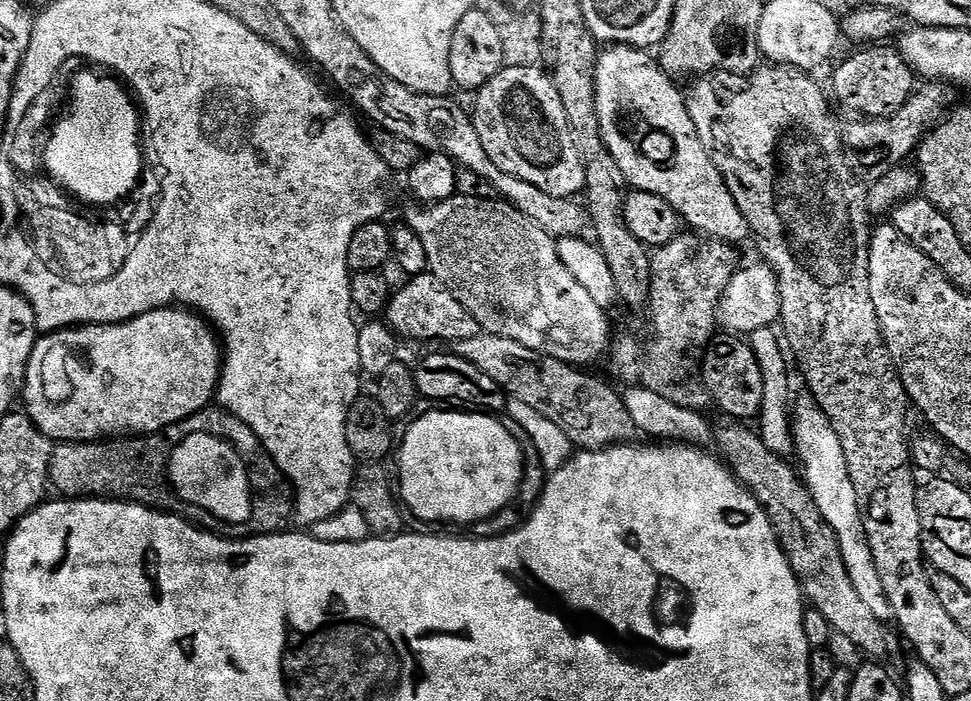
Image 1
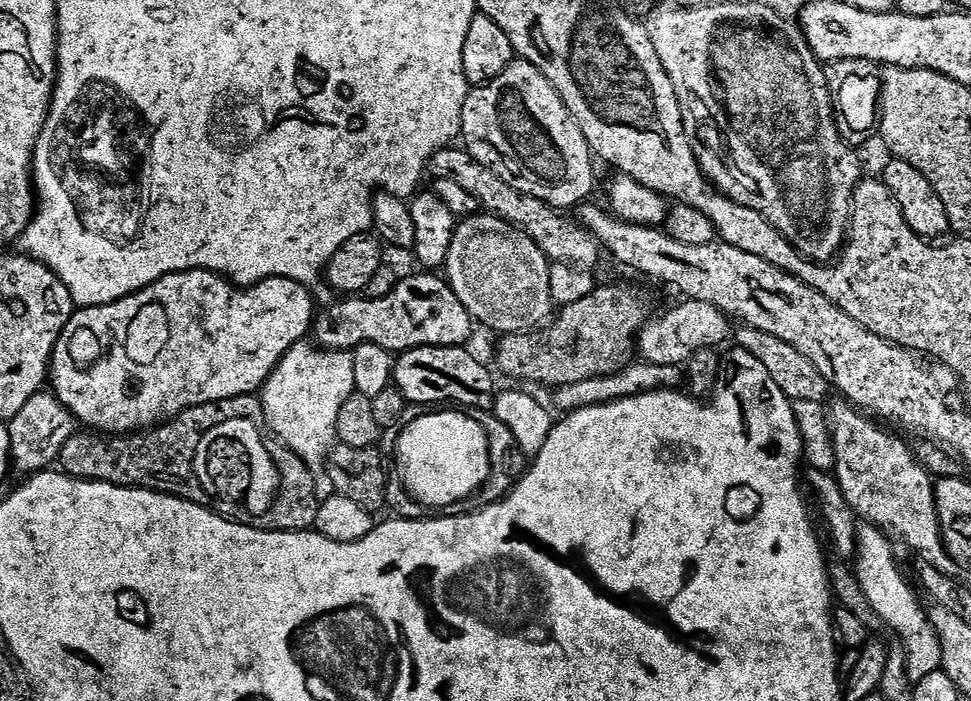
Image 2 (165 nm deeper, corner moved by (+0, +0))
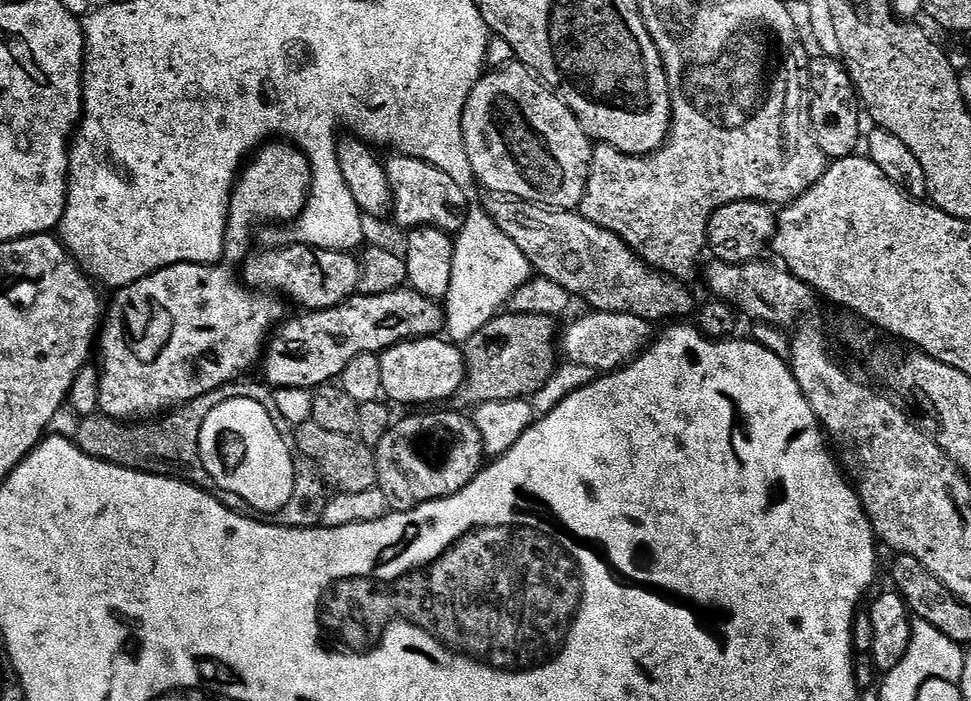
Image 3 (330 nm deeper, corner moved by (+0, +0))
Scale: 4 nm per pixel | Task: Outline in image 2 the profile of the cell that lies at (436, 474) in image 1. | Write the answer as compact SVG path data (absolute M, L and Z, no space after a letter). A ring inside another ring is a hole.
M436 410L414 419L398 440L398 460L402 468L401 483L425 509L443 510L448 504L475 495L491 472L488 436L479 419L460 410Z

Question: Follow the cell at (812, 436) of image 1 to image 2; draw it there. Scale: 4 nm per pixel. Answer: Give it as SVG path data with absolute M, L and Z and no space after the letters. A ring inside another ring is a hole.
M861 523L856 529L854 571L862 586L862 594L866 594L866 602L870 602L873 612L878 614L878 618L882 618L884 628L896 631L896 636L900 639L897 640L899 647L904 649L906 674L909 681L917 682L928 674L941 671L940 639L928 620L927 611L923 607L920 609L915 592L904 578L891 543L893 541L880 529L872 524Z

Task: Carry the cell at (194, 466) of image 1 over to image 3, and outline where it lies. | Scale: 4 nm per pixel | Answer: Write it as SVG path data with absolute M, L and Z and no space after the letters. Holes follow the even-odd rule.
M230 398L219 403L203 422L199 450L213 487L240 498L253 513L275 516L293 497L297 470L293 449L257 400Z

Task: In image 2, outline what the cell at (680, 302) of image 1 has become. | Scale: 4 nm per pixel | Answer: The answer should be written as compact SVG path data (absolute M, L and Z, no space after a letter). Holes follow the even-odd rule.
M608 284L605 288L596 286L590 294L586 294L586 298L573 304L563 305L547 326L541 326L530 332L509 332L501 335L500 345L496 348L496 364L512 380L529 380L532 384L549 384L549 389L552 390L583 382L586 379L614 375L628 364L633 363L634 337L644 327L649 316L650 313L644 309L638 293L631 292L630 289L623 288L620 284Z

